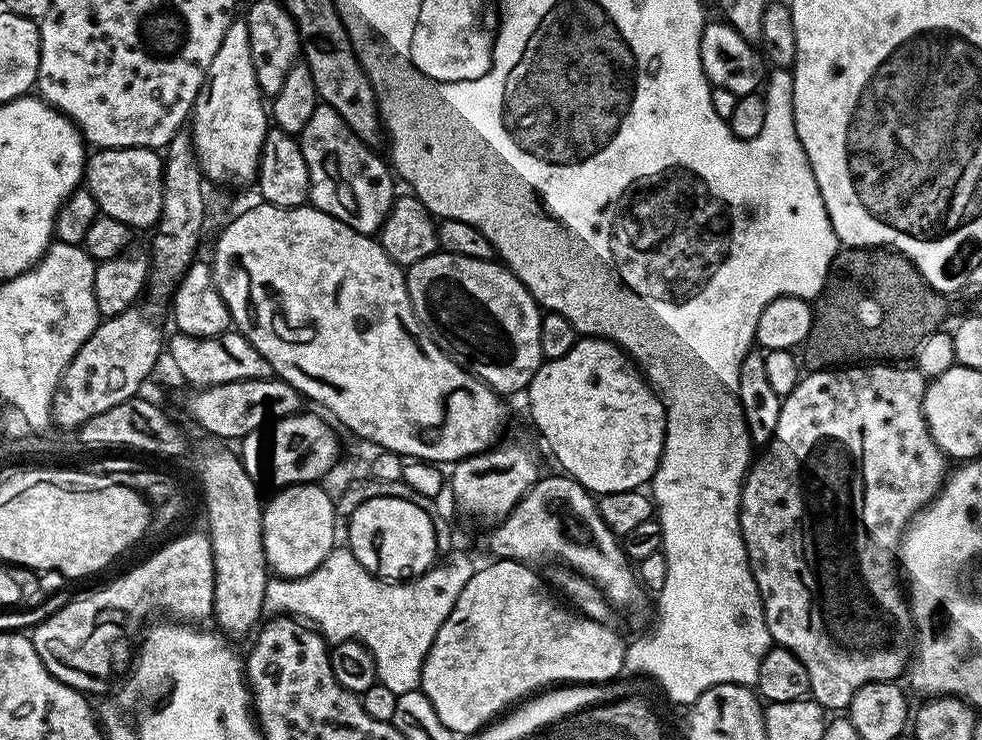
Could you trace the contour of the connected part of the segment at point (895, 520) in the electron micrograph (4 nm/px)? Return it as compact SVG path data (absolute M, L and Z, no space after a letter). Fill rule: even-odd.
M872 362L867 366L841 366L835 370L812 370L807 374L801 375L798 386L794 386L794 390L790 390L788 396L783 397L780 402L780 413L778 414L778 430L774 430L774 438L770 443L763 445L760 457L757 455L755 459L751 461L748 469L748 475L745 476L743 485L740 489L740 533L744 539L744 545L746 546L746 554L748 555L748 561L750 562L750 570L754 574L754 582L758 586L760 591L760 597L762 598L762 606L764 607L764 617L766 618L766 626L770 630L772 635L773 645L784 648L786 651L792 652L797 656L798 660L802 662L802 665L806 668L806 673L809 675L809 693L811 699L815 700L821 708L825 710L831 710L831 708L840 708L840 710L847 709L848 704L852 700L852 695L859 690L862 686L867 684L873 684L874 682L882 682L883 680L892 682L897 678L896 676L905 675L906 665L910 660L910 640L908 644L908 628L910 632L910 620L906 612L906 604L902 599L902 584L896 581L896 572L898 576L898 552L897 548L902 539L902 533L905 528L908 527L912 517L920 511L921 508L925 508L926 505L932 503L932 499L936 496L944 486L945 480L950 475L949 457L945 455L944 451L939 448L938 445L931 438L931 432L927 426L927 420L923 414L923 398L924 389L926 387L926 377L920 372L920 369L916 366L911 368L900 368L899 363L896 362ZM840 496L848 496L848 500L852 504L860 504L860 512L856 512L853 516L848 516L844 520L844 524L840 521ZM872 604L876 607L876 612L880 616L872 616Z

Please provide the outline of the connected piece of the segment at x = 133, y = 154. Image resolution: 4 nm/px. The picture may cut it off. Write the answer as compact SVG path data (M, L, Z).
M102 148L93 153L93 156L91 153L87 157L84 180L86 181L86 191L94 198L94 202L98 202L101 213L124 223L131 230L155 229L162 214L165 157L155 148Z

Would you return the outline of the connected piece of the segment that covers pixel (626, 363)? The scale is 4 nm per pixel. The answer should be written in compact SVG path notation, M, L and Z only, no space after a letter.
M580 338L570 350L570 354L562 354L562 358L544 360L540 369L534 374L534 378L528 383L526 397L528 396L528 408L532 411L532 420L536 423L538 431L544 435L550 451L556 455L556 460L561 464L563 471L576 480L587 492L605 496L618 490L643 489L651 481L656 468L660 464L660 456L664 453L664 427L668 420L664 417L664 402L660 399L655 388L644 379L639 368L630 359L627 352L610 340L603 338Z

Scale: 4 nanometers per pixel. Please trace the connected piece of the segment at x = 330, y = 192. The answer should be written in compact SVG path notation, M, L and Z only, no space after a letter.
M323 102L317 103L314 114L310 114L310 122L306 122L304 129L298 133L298 139L302 158L306 158L306 166L310 174L308 195L311 207L346 222L346 226L358 230L363 236L379 233L381 226L384 225L384 219L392 208L394 199L394 191L392 192L394 176L389 165L385 161L384 165L372 153L375 151L352 133L350 126L338 114L338 110L334 110L330 105Z

